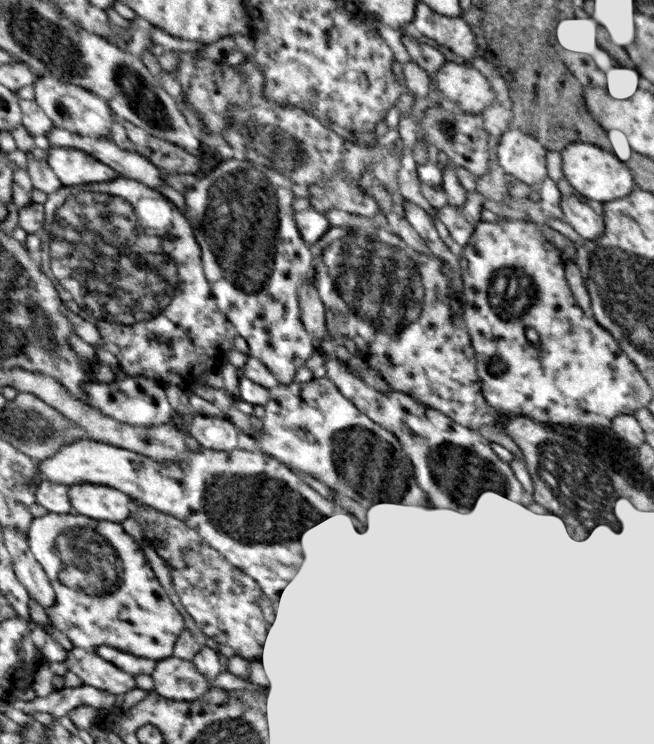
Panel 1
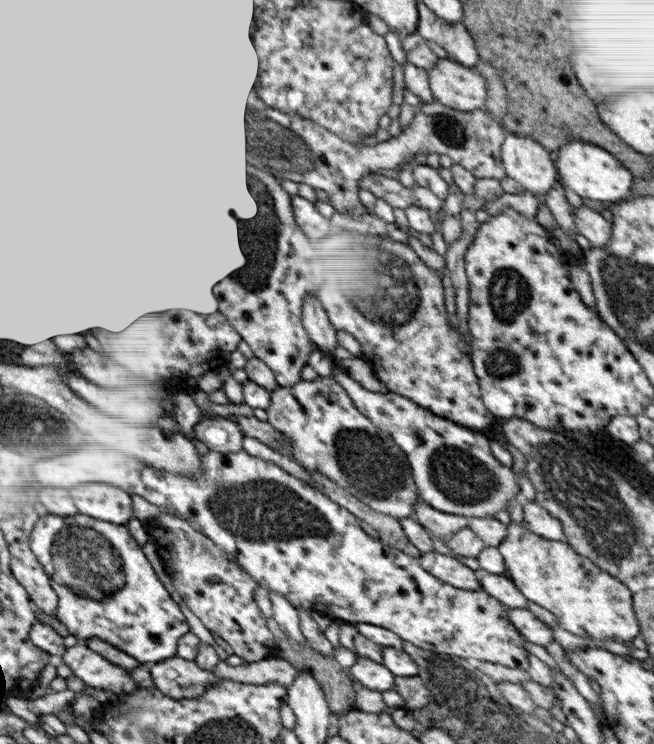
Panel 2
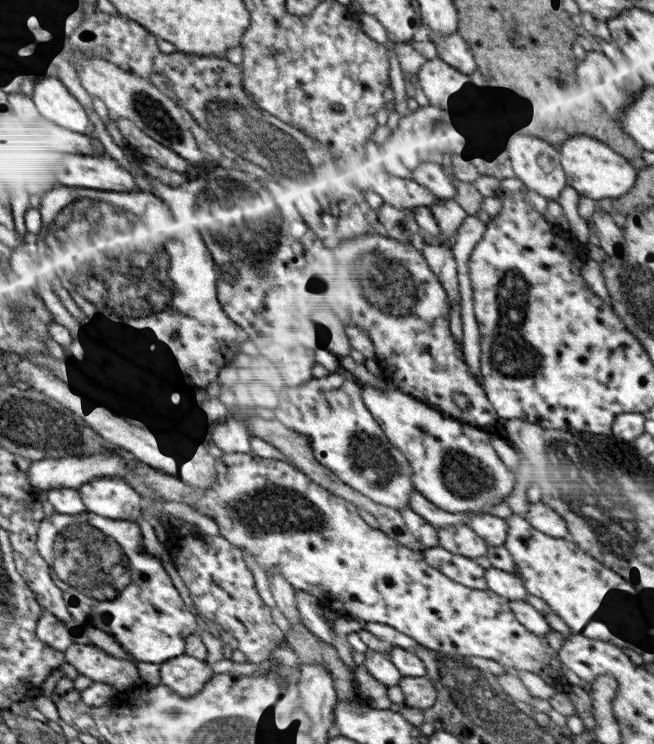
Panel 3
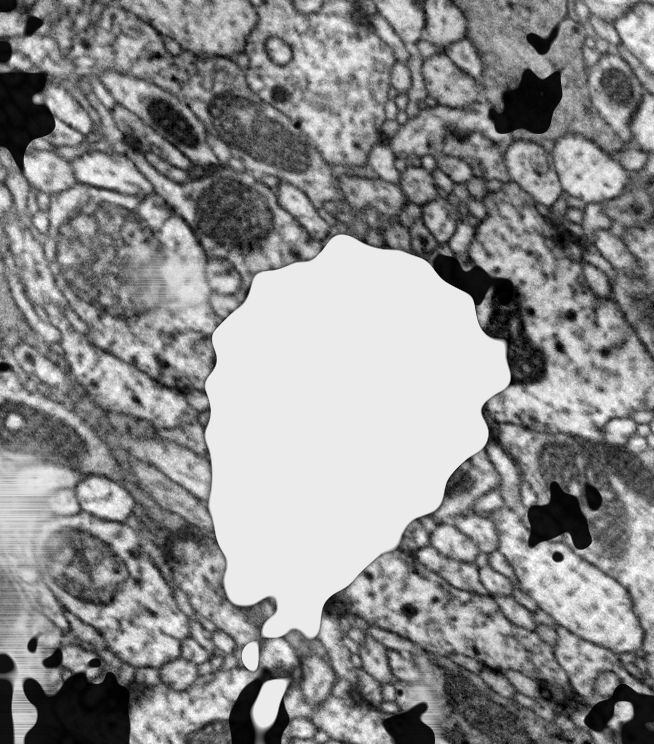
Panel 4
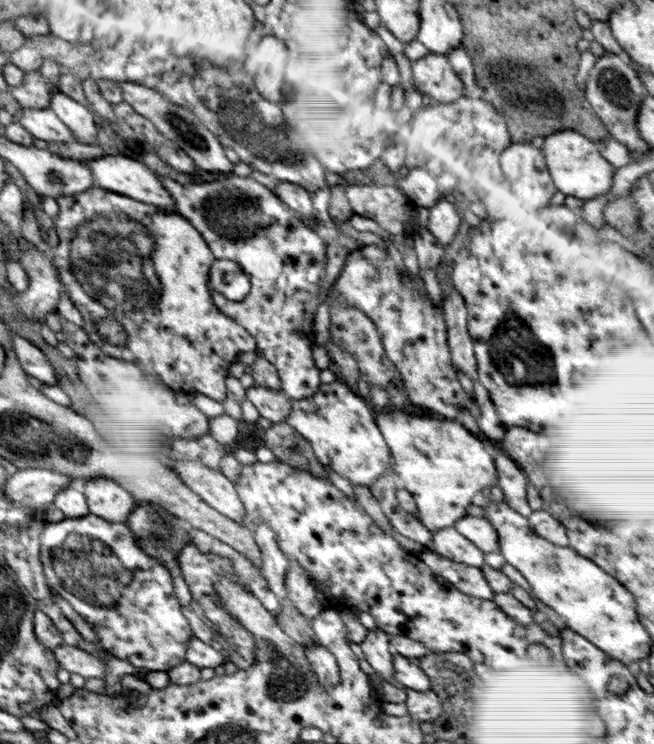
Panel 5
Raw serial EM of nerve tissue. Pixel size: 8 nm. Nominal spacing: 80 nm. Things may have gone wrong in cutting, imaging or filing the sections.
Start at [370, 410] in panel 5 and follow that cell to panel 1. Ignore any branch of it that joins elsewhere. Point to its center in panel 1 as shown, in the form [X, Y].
[315, 430]

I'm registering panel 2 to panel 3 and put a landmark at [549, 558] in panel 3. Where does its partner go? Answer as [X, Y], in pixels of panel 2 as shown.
[543, 560]

